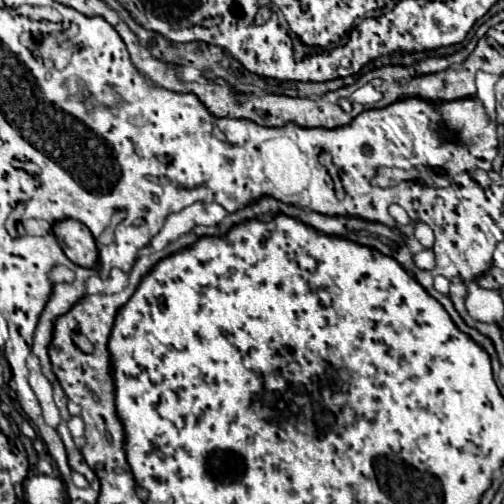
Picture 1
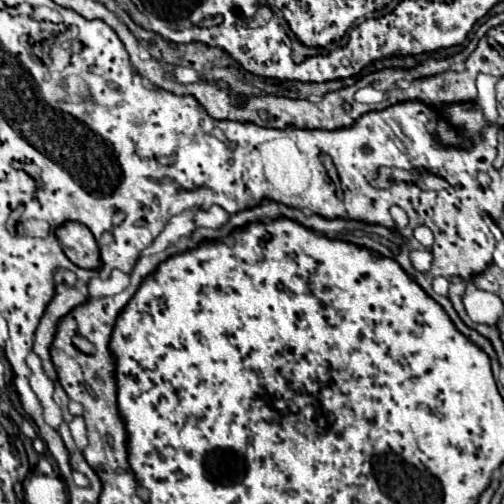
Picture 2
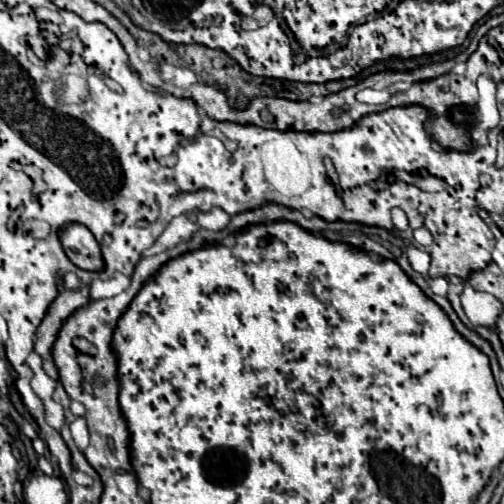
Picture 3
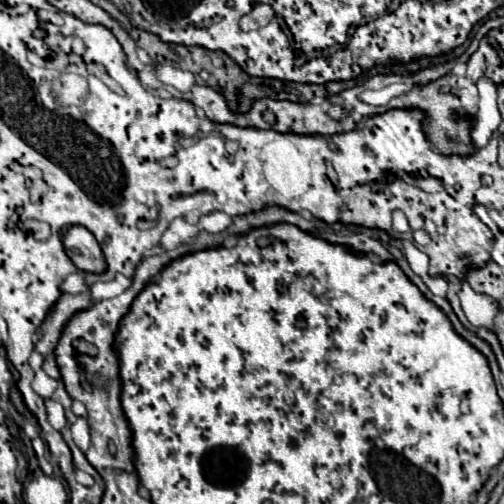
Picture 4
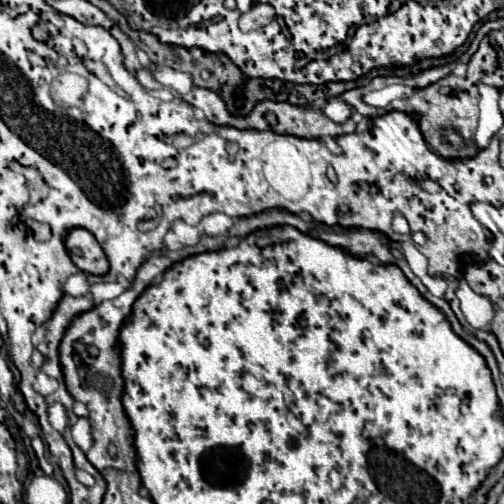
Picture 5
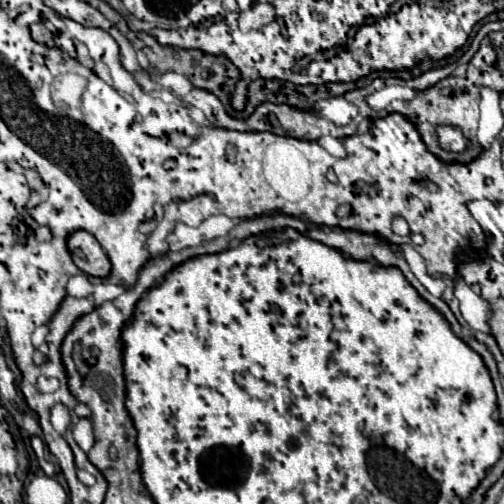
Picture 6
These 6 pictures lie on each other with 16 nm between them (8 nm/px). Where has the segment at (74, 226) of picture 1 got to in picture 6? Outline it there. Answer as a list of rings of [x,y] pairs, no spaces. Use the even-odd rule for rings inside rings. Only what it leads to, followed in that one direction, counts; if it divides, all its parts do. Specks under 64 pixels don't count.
[[[74,230],[68,236],[68,250],[70,250],[70,256],[72,256],[74,264],[82,272],[86,272],[90,276],[110,274],[108,256],[106,256],[106,252],[100,248],[98,240],[90,232]]]

